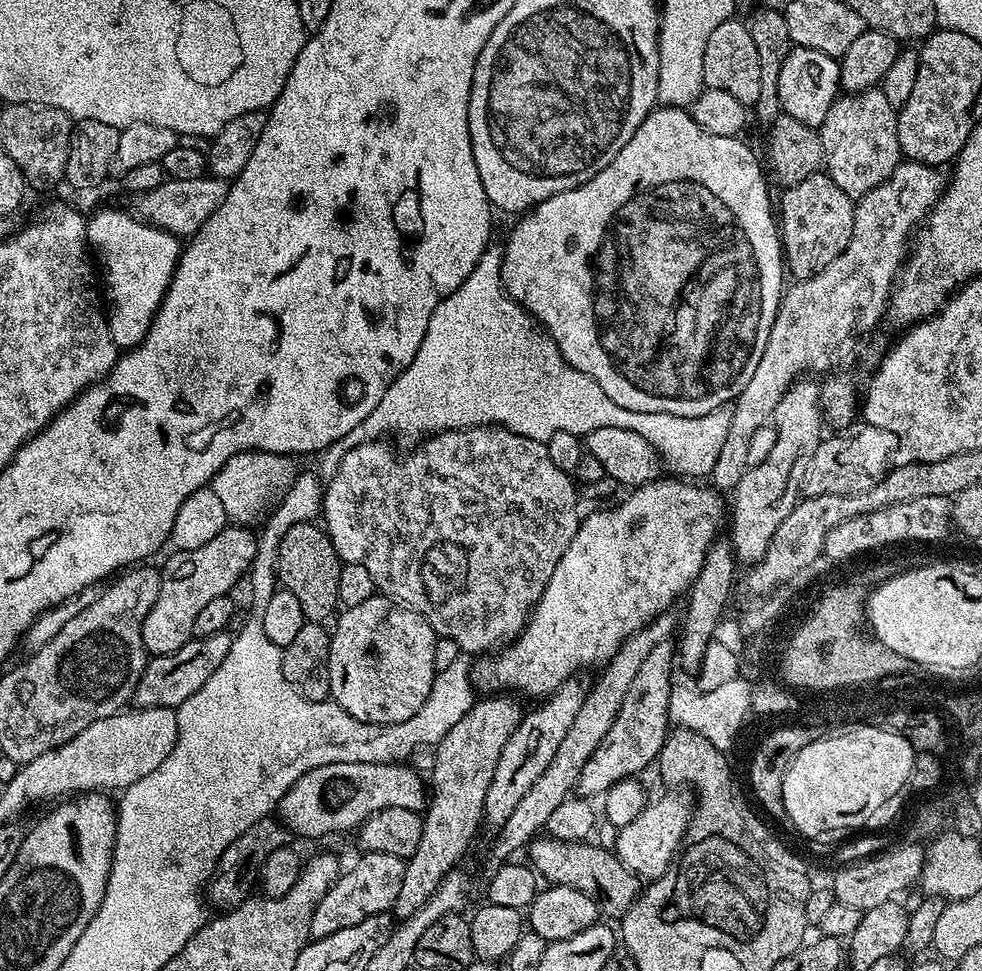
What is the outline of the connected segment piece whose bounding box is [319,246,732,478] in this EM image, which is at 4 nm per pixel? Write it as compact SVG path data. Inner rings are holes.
M489 246L482 258L478 258L478 266L470 270L470 278L466 278L466 282L462 282L462 286L458 286L454 294L438 302L434 314L430 314L430 326L426 326L426 338L422 338L422 346L418 346L414 362L410 362L410 366L406 366L406 370L402 370L402 374L398 374L398 378L390 382L386 394L382 394L382 402L378 402L374 410L370 410L366 419L358 422L358 426L354 426L350 434L324 449L319 457L324 474L335 472L344 453L354 446L381 438L391 438L397 445L416 446L429 434L437 432L449 432L455 428L499 426L509 428L514 434L547 442L550 434L555 432L569 432L583 437L590 430L598 430L602 426L618 426L646 438L646 442L650 442L650 446L654 446L654 450L660 455L667 471L668 468L672 471L669 473L680 478L711 477L714 462L718 462L718 453L722 451L726 433L730 430L732 404L718 406L710 410L710 414L679 416L635 412L618 406L618 402L610 402L610 398L606 398L606 390L602 390L598 382L569 368L568 363L560 357L558 346L547 331L538 327L531 312L526 311L517 300L508 297L500 279L501 267L501 249Z

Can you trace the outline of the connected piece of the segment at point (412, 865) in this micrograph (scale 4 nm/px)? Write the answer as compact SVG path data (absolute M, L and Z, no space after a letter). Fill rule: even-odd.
M488 694L477 699L472 709L457 722L454 727L435 745L436 761L432 764L432 780L430 776L431 796L426 805L422 819L422 838L418 838L418 850L408 857L402 874L402 890L398 890L398 898L394 902L392 912L397 921L410 918L414 910L422 910L425 902L438 890L438 886L457 867L456 864L468 852L476 831L482 828L486 790L490 790L490 778L494 778L494 766L498 766L498 758L502 755L502 746L514 734L522 719L521 701L508 694Z

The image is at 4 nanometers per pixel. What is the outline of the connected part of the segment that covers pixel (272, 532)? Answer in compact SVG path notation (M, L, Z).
M304 470L297 471L292 485L284 491L275 507L267 513L266 519L263 521L264 529L259 529L256 539L254 562L248 569L246 577L246 584L252 587L252 604L256 610L262 610L267 606L271 596L278 591L276 567L278 566L278 546L282 546L282 538L286 538L288 531L294 530L294 526L313 523L321 515L324 485L325 481L319 480L314 473L304 472Z

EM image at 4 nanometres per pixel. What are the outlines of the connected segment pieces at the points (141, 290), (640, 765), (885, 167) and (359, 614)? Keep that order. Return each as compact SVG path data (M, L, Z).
M120 208L98 209L93 216L87 217L86 227L99 271L100 268L104 271L102 288L106 293L106 315L112 341L120 350L134 348L144 340L154 314L168 292L176 263L180 260L181 241L174 234Z
M667 639L658 642L658 646L654 646L654 650L650 650L650 655L642 661L642 666L639 668L637 676L634 677L634 682L630 685L626 698L622 698L622 710L618 710L618 718L614 718L614 726L610 726L606 738L602 738L602 742L598 742L598 750L594 750L594 754L590 754L586 766L582 766L582 774L578 774L576 792L581 797L603 797L615 784L639 777L638 774L643 768L648 768L651 764L653 767L657 763L664 739L668 737L670 731L670 700L674 687L672 664L674 668L677 656L678 652L673 641Z
M879 87L864 92L849 92L837 96L830 114L820 123L819 133L824 151L823 171L843 192L853 198L865 196L874 186L886 182L901 164L898 146L897 109L886 102Z
M383 594L366 598L366 602L353 608L344 608L339 616L336 629L333 627L330 632L329 697L342 706L346 714L371 724L397 724L418 714L418 710L422 710L422 702L426 702L426 694L430 694L430 686L437 673L434 646L438 637L434 629L418 613Z

